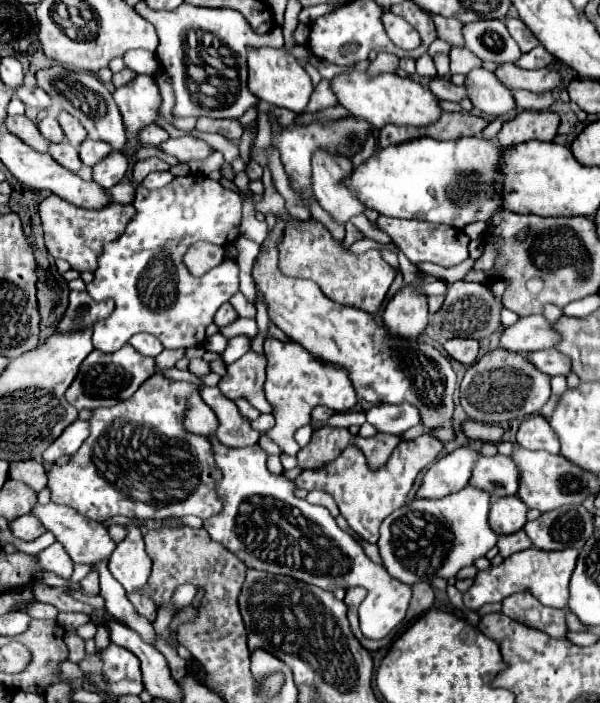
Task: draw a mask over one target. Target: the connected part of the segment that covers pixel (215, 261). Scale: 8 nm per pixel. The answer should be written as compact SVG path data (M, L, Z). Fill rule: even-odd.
M194 243L184 255L184 265L194 277L202 277L224 261L224 247L212 243Z

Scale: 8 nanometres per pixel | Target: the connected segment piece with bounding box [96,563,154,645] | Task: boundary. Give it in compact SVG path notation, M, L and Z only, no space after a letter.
M98 563L96 569L98 569L98 573L100 573L100 595L106 599L106 609L108 609L108 613L110 613L112 617L120 619L122 623L126 623L128 627L132 627L134 631L138 631L140 637L142 637L146 643L154 645L154 639L152 639L152 635L154 635L152 623L148 623L146 619L140 619L140 617L138 617L138 613L134 611L132 603L126 599L126 591L114 581L114 577L110 575L110 571L108 571L106 565Z

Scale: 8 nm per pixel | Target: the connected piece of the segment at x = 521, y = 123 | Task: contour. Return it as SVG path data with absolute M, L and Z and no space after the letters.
M522 111L504 123L496 137L504 147L520 145L532 139L552 141L558 133L558 125L560 117L552 111Z

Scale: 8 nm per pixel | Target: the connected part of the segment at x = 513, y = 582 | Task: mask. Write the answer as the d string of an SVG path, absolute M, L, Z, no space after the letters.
M530 547L524 551L518 551L516 555L510 555L508 559L504 559L498 567L488 567L484 571L478 571L474 585L464 593L464 605L472 611L478 611L482 605L498 603L512 593L528 589L534 593L534 597L542 605L554 607L554 609L564 609L564 607L568 607L568 583L570 583L572 571L576 567L576 557L578 557L576 549L538 551L536 547Z

